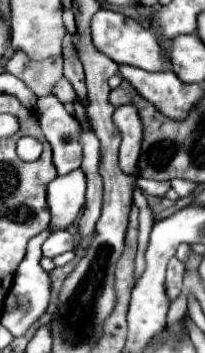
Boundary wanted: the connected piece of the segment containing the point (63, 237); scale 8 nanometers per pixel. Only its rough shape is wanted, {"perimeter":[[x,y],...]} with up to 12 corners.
{"perimeter":[[55,231],[43,243],[43,255],[55,257],[75,249],[69,231]]}

